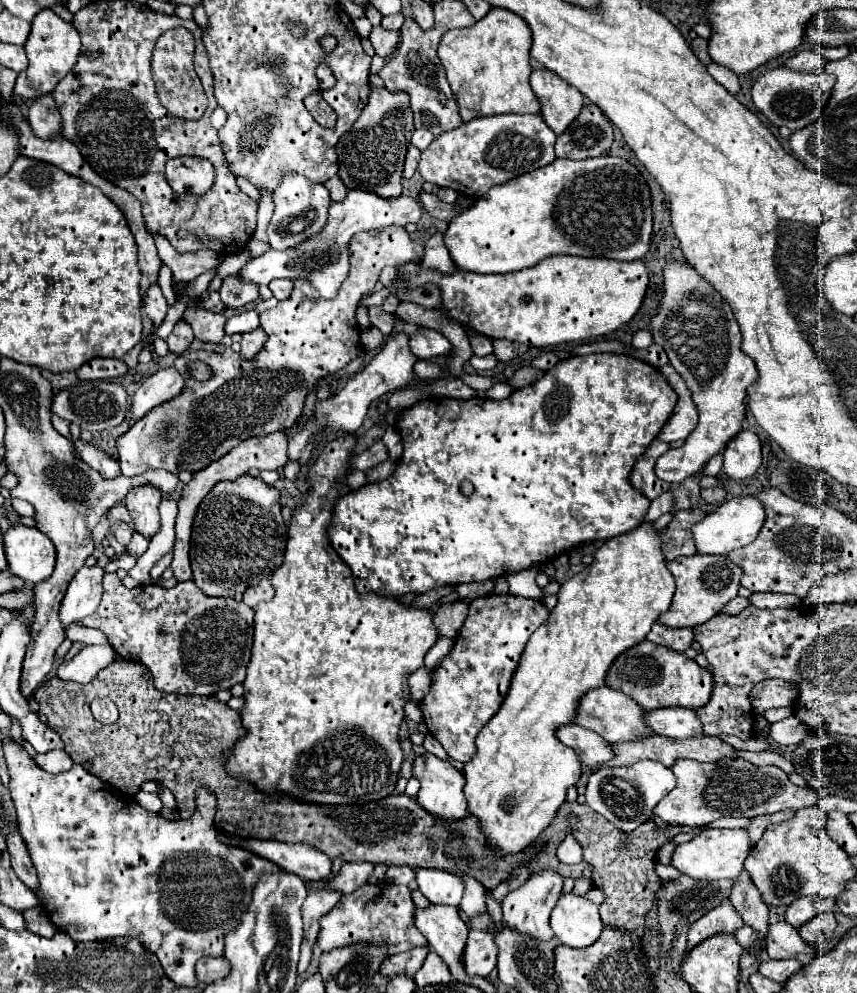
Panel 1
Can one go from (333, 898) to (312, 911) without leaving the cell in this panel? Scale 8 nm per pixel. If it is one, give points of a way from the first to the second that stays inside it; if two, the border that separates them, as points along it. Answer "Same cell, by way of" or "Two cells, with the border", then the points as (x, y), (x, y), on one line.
Same cell, by way of (323, 908)

